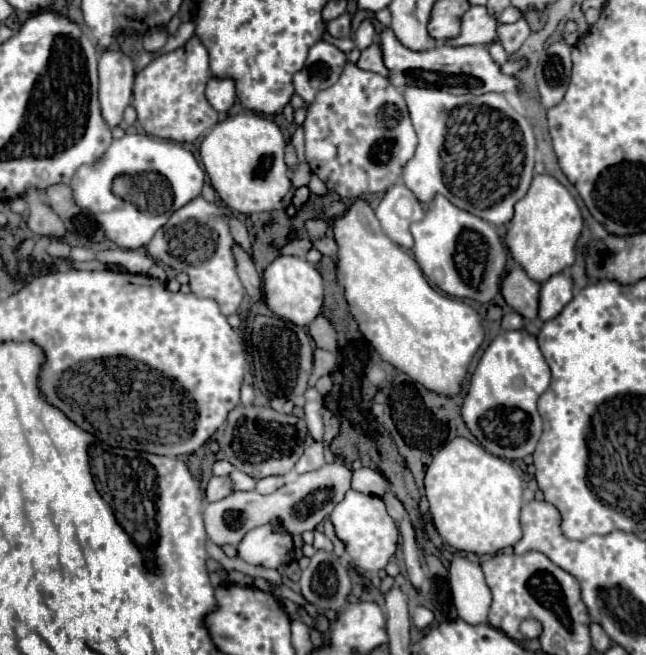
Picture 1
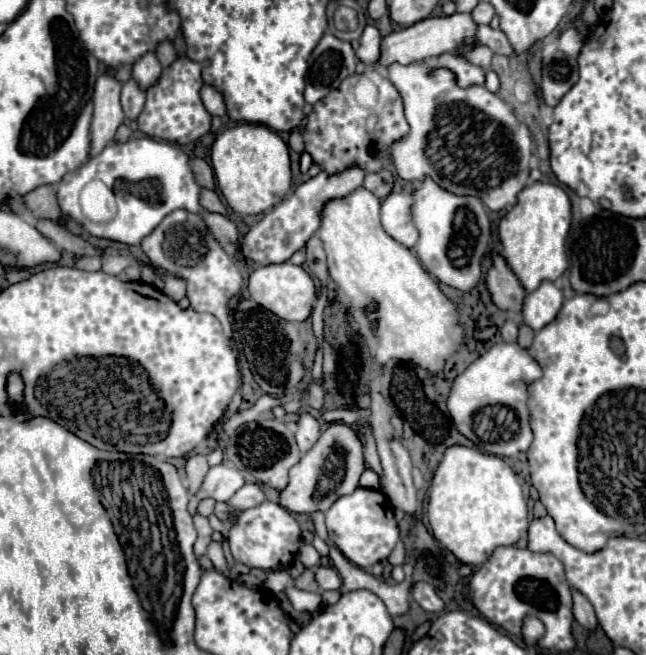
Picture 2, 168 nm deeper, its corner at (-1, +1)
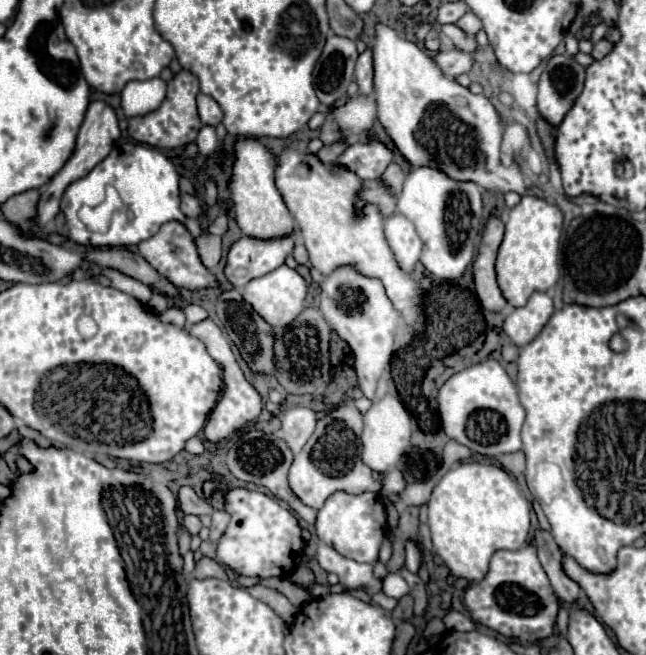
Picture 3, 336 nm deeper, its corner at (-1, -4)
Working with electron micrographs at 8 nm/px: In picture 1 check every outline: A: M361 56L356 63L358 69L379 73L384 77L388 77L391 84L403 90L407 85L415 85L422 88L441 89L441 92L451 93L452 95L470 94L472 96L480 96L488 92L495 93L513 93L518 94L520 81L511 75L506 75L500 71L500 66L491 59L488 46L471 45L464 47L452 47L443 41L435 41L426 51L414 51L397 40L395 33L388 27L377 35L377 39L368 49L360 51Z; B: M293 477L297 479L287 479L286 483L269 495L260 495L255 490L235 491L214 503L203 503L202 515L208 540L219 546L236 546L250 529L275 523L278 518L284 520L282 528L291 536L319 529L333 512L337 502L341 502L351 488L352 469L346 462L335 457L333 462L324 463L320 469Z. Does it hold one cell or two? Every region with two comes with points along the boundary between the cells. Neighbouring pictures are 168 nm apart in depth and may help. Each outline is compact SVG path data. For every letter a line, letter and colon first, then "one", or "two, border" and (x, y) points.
A: two, border (377, 38), (382, 53), (382, 61), (389, 72), (388, 76)
B: one

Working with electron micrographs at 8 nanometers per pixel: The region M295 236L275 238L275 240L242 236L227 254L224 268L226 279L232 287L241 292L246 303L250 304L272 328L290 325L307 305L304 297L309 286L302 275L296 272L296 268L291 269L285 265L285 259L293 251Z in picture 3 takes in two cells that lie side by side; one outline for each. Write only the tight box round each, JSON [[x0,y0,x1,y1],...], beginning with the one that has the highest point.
[[224,236,295,291],[240,264,309,328]]

